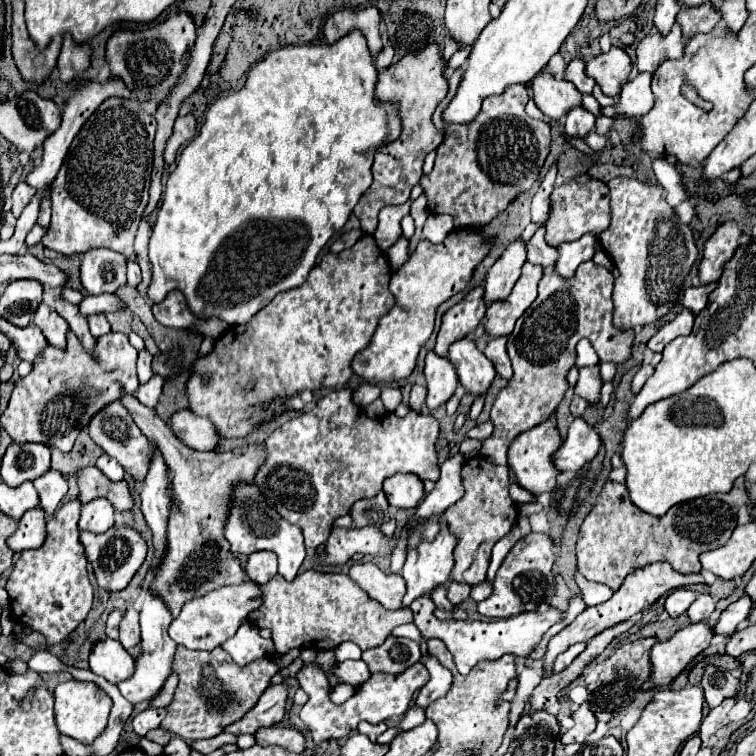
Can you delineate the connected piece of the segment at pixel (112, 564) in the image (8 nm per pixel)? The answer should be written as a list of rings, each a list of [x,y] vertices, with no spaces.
[[[112,526],[104,534],[92,534],[92,532],[80,532],[80,540],[84,544],[84,554],[88,562],[94,568],[98,586],[108,592],[120,592],[128,586],[132,576],[138,572],[146,558],[146,542],[144,538],[132,530],[130,526]]]

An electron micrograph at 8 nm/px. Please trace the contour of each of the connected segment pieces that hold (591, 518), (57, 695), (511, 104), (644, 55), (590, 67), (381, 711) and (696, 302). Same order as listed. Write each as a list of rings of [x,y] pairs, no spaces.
[[[738,478],[730,492],[712,494],[698,500],[682,502],[672,506],[664,516],[656,518],[646,512],[640,512],[630,500],[624,484],[606,482],[596,504],[584,518],[576,542],[578,570],[592,582],[608,584],[612,590],[624,582],[624,578],[652,562],[668,562],[674,570],[682,574],[700,572],[698,554],[706,550],[714,550],[720,544],[720,528],[726,524],[728,528],[736,528],[736,512],[740,506],[748,502],[744,490],[744,478]]]
[[[80,680],[62,682],[54,690],[54,700],[56,700],[54,718],[56,718],[56,726],[58,726],[60,734],[74,738],[80,744],[92,744],[96,740],[96,736],[106,728],[112,700],[94,682],[80,682]]]
[[[514,84],[500,96],[486,98],[480,114],[476,116],[476,120],[472,120],[472,124],[444,124],[444,142],[438,146],[436,164],[428,176],[424,174],[420,178],[420,186],[428,198],[428,210],[431,213],[450,214],[456,228],[482,228],[498,212],[506,210],[506,206],[520,192],[530,190],[550,152],[550,126],[526,114],[524,106],[528,100],[528,88],[522,84]]]
[[[674,24],[666,36],[662,36],[660,32],[650,32],[646,38],[640,40],[640,44],[636,46],[636,66],[640,72],[654,74],[654,70],[664,60],[680,58],[682,52],[684,52],[684,42],[680,24]]]
[[[612,46],[608,52],[598,54],[590,62],[586,62],[586,74],[596,80],[606,96],[620,94],[622,84],[628,80],[630,68],[632,64],[628,54],[618,46]]]
[[[306,648],[302,652],[302,660],[306,660],[306,666],[298,674],[298,684],[310,696],[310,700],[304,704],[304,708],[300,712],[300,718],[310,728],[312,740],[316,744],[330,740],[330,738],[350,736],[356,730],[358,722],[362,722],[362,720],[378,724],[378,722],[388,720],[392,716],[402,716],[408,710],[408,706],[414,698],[414,692],[420,690],[428,682],[428,670],[422,664],[412,664],[412,668],[406,668],[406,672],[402,672],[400,676],[384,676],[384,672],[376,672],[360,686],[360,690],[352,698],[348,698],[342,706],[336,706],[330,702],[328,678],[312,662],[314,658],[316,658],[316,652],[312,648]]]
[[[708,284],[708,286],[698,286],[698,288],[686,288],[684,290],[684,294],[682,294],[682,306],[684,308],[688,308],[690,312],[694,312],[694,314],[698,314],[704,306],[706,306],[706,302],[708,302],[708,294],[714,290],[714,284]]]

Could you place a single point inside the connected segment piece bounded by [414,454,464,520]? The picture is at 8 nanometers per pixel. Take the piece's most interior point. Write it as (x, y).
(448, 489)

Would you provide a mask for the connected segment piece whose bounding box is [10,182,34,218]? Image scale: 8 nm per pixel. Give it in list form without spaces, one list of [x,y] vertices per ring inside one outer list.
[[[20,182],[14,192],[12,192],[12,208],[10,212],[14,214],[14,218],[20,216],[20,212],[24,210],[24,206],[30,202],[30,198],[34,196],[34,188],[30,188],[26,182]]]

